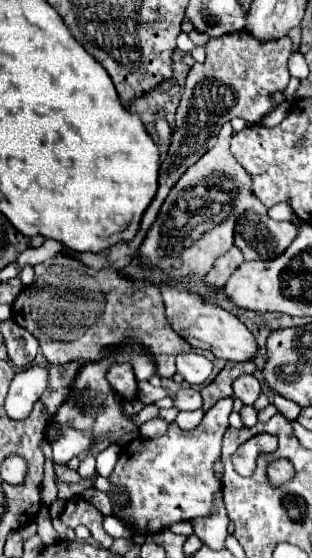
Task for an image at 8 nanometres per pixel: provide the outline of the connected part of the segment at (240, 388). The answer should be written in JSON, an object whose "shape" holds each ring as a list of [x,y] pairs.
{"shape":[[[243,374],[233,382],[233,396],[243,404],[253,404],[261,392],[261,384],[253,374]]]}

